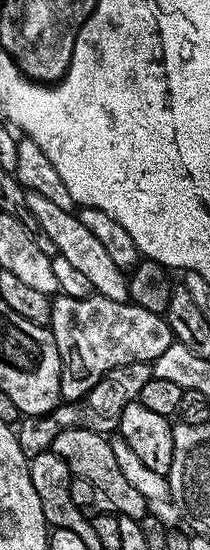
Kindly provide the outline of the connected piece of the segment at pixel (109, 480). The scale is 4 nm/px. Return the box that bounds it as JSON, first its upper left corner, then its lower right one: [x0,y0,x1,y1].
[50,427,149,520]

